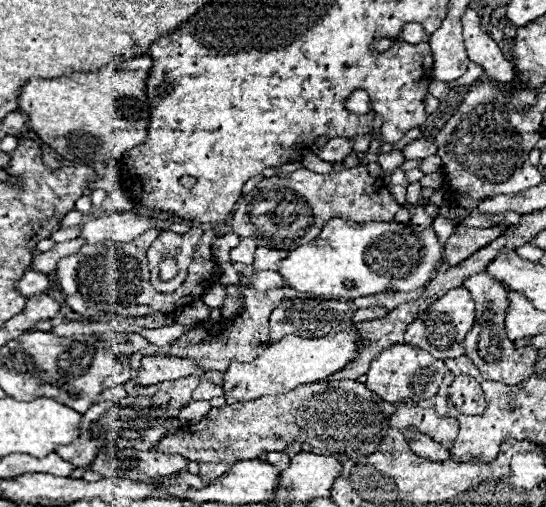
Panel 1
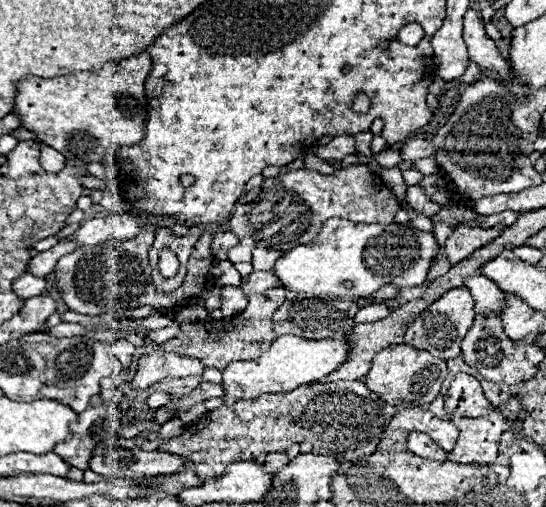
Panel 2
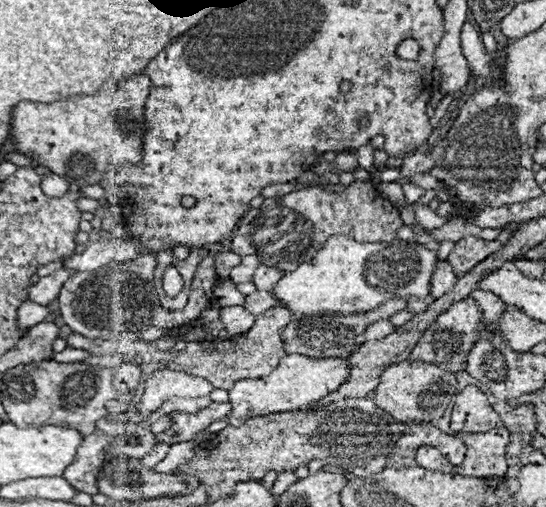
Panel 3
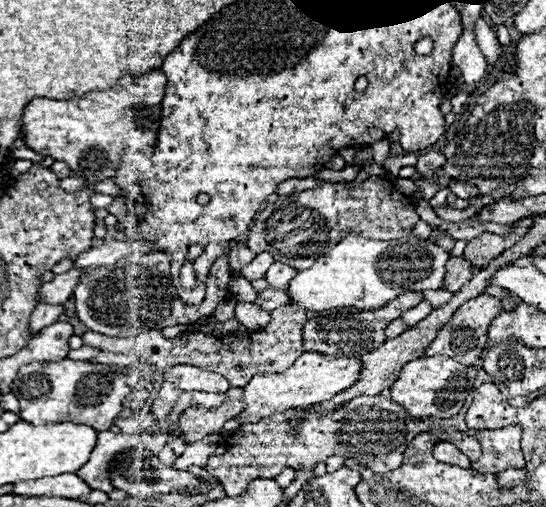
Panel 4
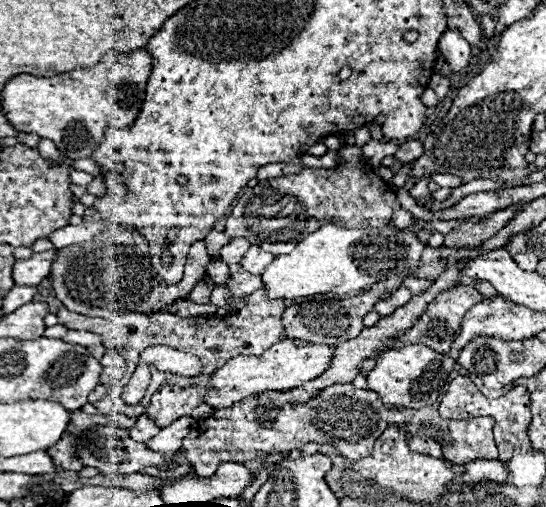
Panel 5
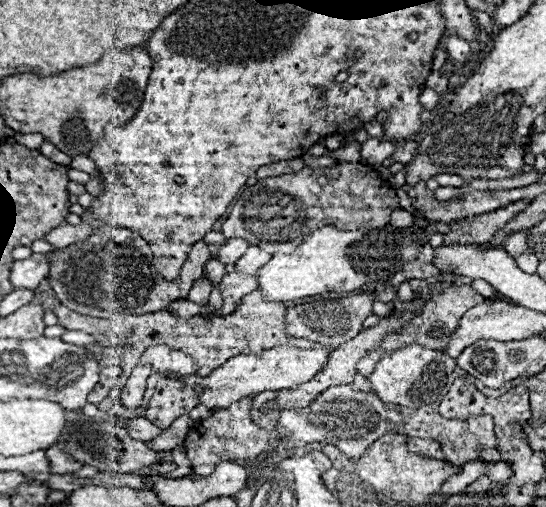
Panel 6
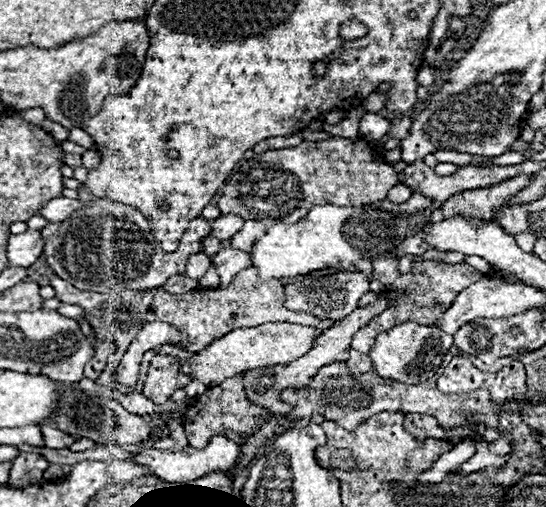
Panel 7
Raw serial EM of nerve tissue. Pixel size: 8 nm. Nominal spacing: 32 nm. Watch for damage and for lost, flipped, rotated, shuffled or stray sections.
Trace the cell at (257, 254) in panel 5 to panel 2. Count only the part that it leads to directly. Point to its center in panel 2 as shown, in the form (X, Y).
(264, 259)

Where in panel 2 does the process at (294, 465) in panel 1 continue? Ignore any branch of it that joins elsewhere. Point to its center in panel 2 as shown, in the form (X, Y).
(307, 479)

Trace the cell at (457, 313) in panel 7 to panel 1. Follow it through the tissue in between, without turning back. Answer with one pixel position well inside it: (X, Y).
(523, 321)

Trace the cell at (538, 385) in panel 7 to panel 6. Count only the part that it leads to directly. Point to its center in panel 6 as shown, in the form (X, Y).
(545, 433)

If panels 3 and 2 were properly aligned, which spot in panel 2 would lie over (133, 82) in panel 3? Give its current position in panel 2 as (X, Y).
(134, 59)

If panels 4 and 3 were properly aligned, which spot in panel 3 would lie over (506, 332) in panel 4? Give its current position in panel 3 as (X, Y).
(489, 336)

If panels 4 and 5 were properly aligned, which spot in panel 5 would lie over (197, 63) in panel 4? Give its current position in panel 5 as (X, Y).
(182, 45)

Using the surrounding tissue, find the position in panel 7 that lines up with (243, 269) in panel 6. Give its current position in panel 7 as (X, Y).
(241, 244)

